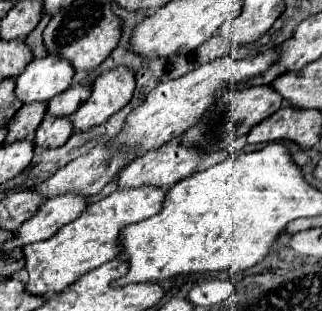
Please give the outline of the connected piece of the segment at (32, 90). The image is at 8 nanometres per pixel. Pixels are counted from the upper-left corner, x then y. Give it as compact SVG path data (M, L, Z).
M60 56L34 58L16 80L16 96L24 104L50 102L72 84L74 72L74 66Z

